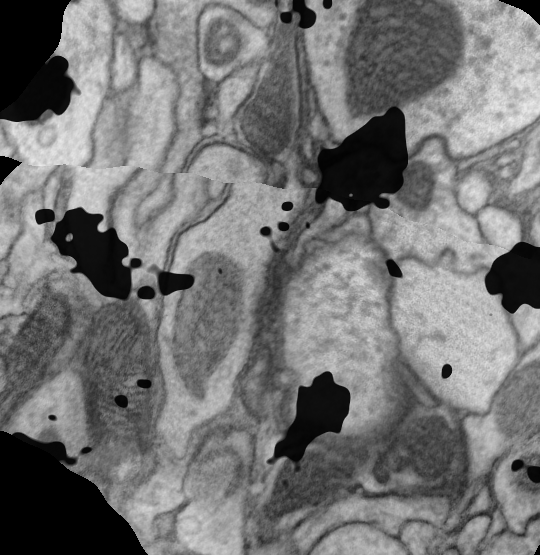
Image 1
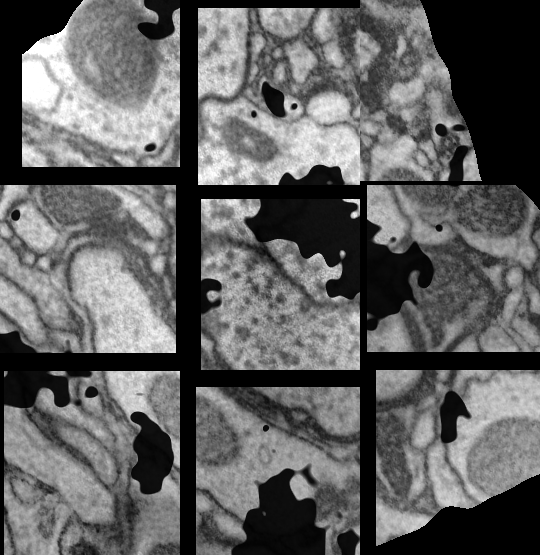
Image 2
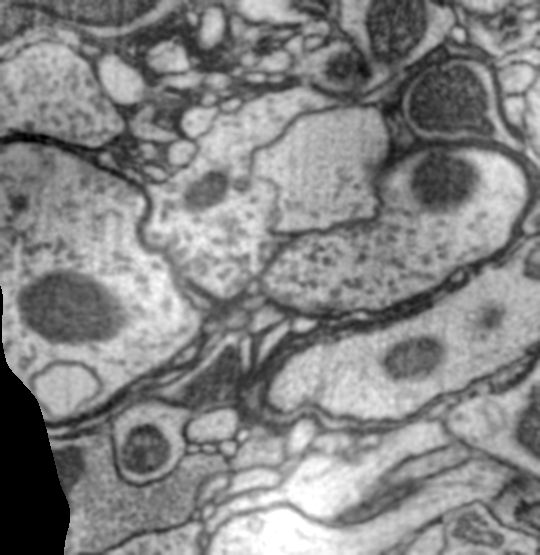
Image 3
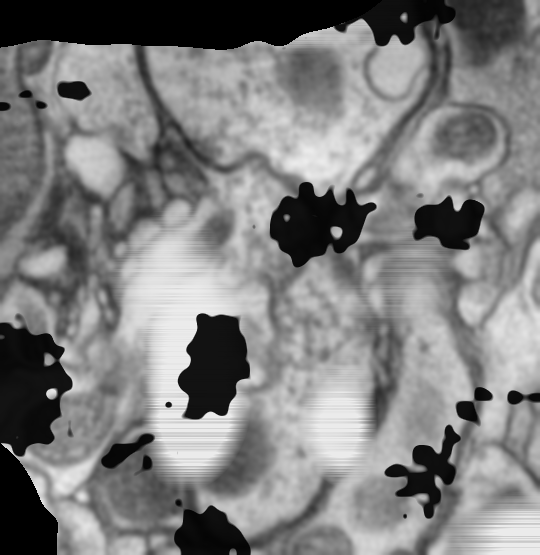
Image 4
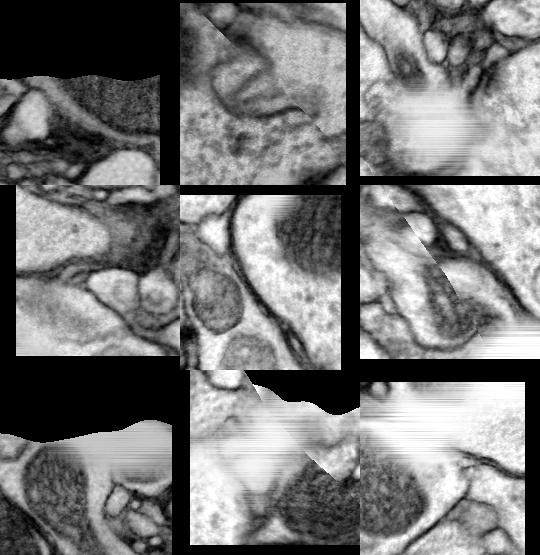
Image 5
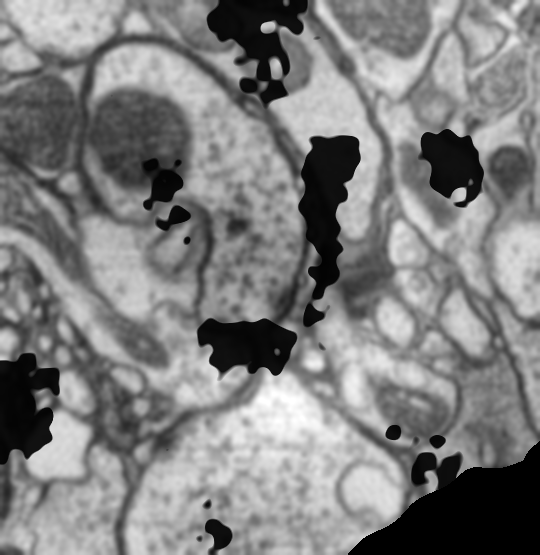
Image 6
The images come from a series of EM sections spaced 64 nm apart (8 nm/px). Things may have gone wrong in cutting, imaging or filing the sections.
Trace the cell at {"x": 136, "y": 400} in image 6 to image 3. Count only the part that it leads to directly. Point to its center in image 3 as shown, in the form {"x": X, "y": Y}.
{"x": 150, "y": 152}

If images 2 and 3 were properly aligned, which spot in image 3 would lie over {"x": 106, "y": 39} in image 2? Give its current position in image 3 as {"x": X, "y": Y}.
{"x": 54, "y": 309}

